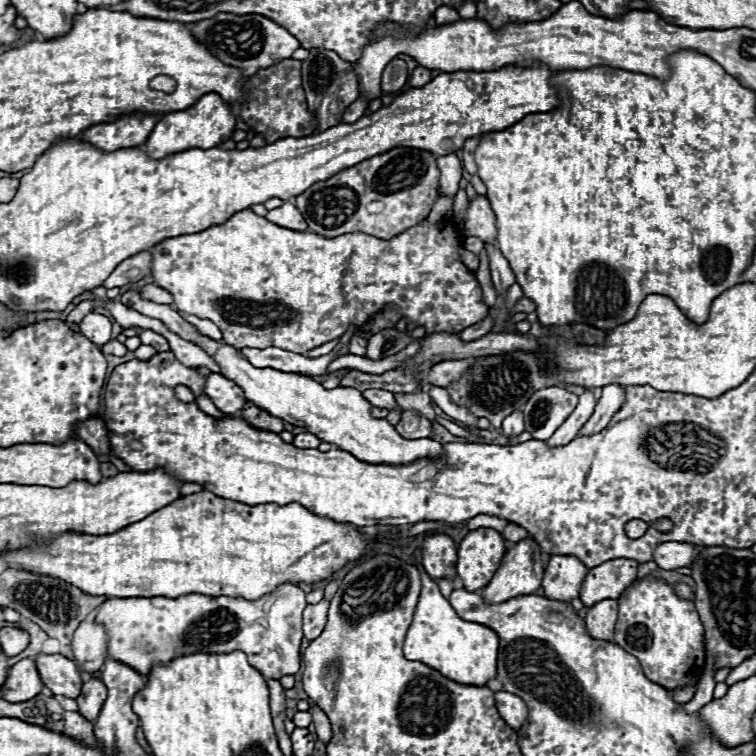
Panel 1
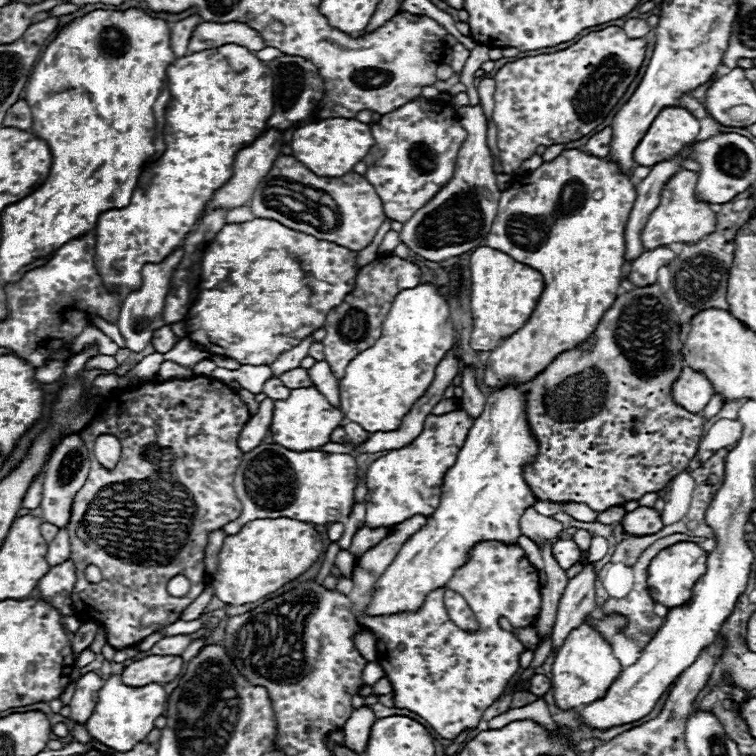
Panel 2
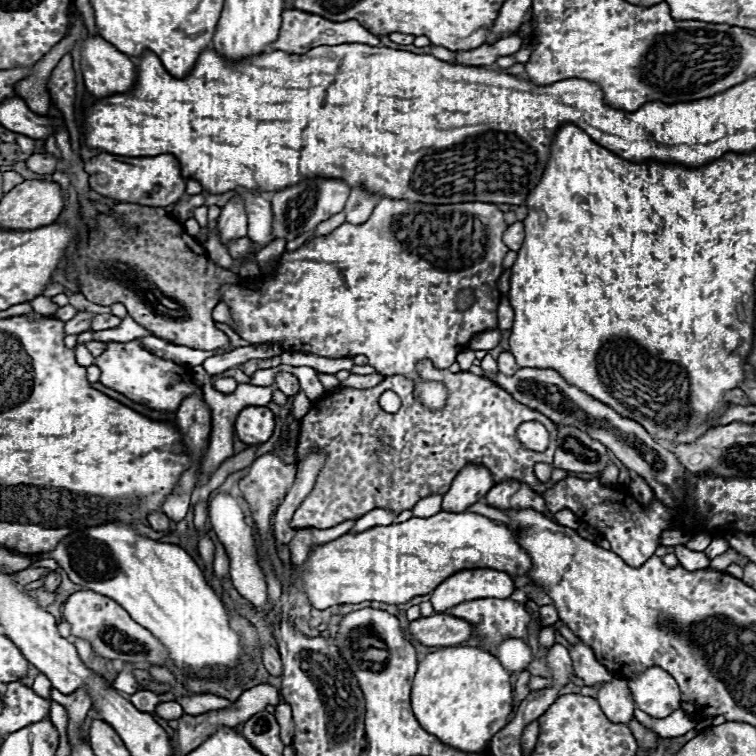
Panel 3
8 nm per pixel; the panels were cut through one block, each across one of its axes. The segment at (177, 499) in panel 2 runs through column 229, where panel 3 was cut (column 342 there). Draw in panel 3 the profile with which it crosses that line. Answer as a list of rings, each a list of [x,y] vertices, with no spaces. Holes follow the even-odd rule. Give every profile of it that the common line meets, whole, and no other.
[[[428,360],[420,362],[418,370],[420,378],[444,384],[448,390],[446,408],[430,410],[418,402],[414,396],[416,384],[404,376],[388,376],[368,390],[340,386],[312,402],[308,414],[300,420],[298,462],[314,452],[326,454],[326,462],[316,476],[312,492],[296,508],[290,520],[292,528],[332,528],[340,522],[364,516],[374,508],[384,508],[394,514],[412,510],[416,502],[430,494],[446,494],[466,464],[488,468],[494,484],[516,480],[538,494],[544,494],[544,490],[568,476],[568,472],[560,468],[552,470],[552,478],[546,484],[540,484],[534,476],[534,464],[552,464],[558,438],[552,420],[514,402],[506,390],[484,376],[434,370]],[[386,390],[396,392],[402,400],[396,414],[388,414],[378,406],[378,396]],[[526,420],[536,420],[548,428],[550,446],[546,452],[538,454],[520,448],[516,428]]]

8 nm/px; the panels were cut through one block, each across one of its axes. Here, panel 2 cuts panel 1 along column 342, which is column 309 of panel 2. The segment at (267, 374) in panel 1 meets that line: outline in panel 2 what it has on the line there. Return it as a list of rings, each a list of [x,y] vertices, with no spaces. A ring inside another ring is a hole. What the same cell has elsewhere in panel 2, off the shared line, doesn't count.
[[[296,388],[286,400],[274,402],[274,416],[270,424],[272,440],[292,452],[318,450],[320,446],[330,442],[330,434],[336,426],[340,426],[342,418],[344,414],[330,406],[328,400],[316,388]]]

